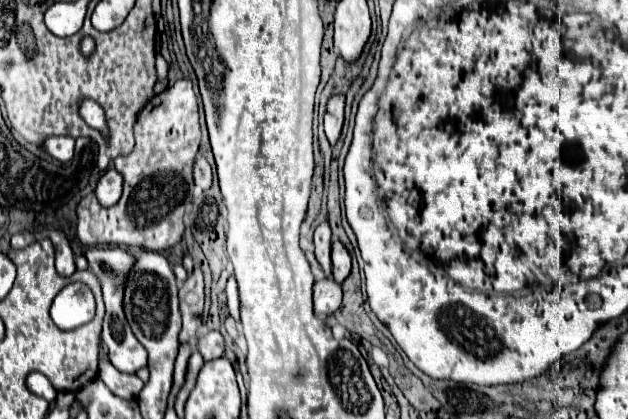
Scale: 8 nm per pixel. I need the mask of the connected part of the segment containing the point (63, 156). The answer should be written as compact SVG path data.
M54 136L44 142L48 154L60 162L68 162L74 156L74 138L68 136Z

